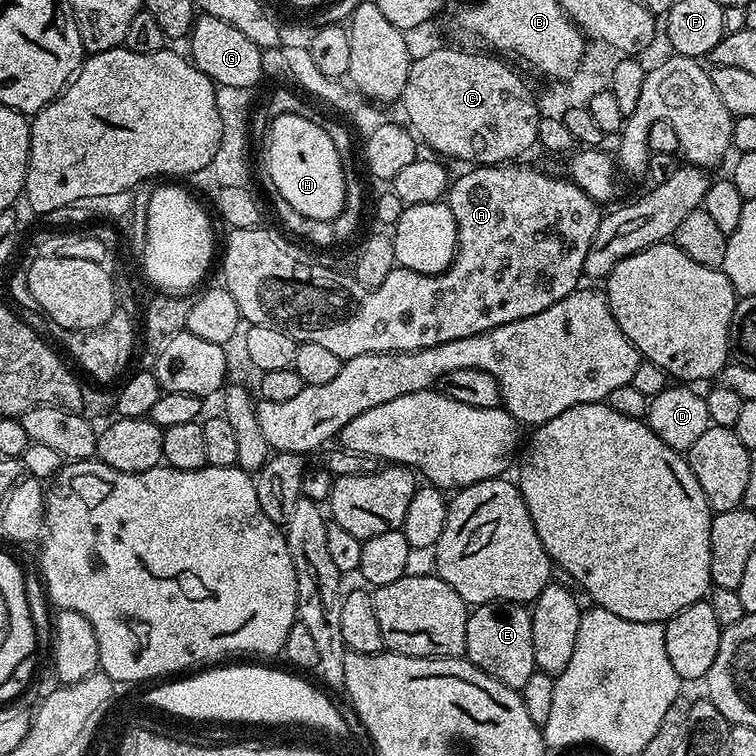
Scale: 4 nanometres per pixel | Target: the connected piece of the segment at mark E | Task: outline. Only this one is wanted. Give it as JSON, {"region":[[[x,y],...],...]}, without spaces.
{"region":[[[511,602],[475,605],[466,622],[464,656],[486,674],[498,678],[498,682],[522,690],[538,670],[534,658],[531,611],[523,604]]]}

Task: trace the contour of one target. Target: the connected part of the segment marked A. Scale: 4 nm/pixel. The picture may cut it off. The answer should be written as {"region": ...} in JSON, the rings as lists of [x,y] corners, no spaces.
{"region":[[[524,163],[472,166],[451,181],[446,202],[458,226],[456,257],[446,271],[436,276],[397,266],[382,286],[370,289],[359,284],[355,275],[347,276],[308,260],[307,254],[299,252],[283,231],[261,226],[250,230],[233,228],[227,233],[223,287],[234,298],[237,313],[243,319],[245,316],[249,325],[269,324],[289,332],[297,341],[319,342],[338,354],[341,361],[371,352],[422,350],[542,314],[542,310],[554,306],[554,302],[562,302],[562,298],[581,287],[586,254],[596,237],[602,208],[579,184],[567,178],[559,180]]]}

